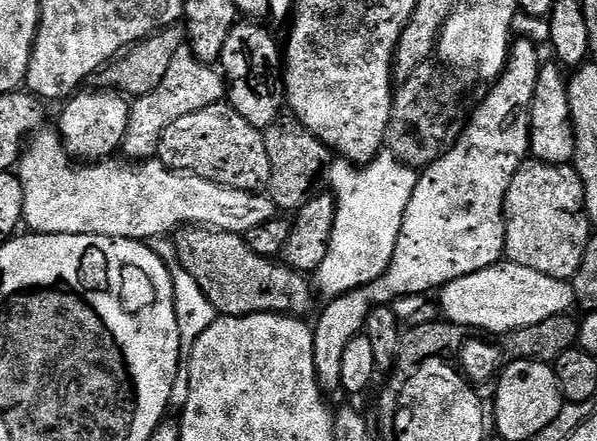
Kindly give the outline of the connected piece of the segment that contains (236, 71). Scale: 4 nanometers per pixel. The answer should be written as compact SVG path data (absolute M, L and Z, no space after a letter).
M255 20L236 21L235 27L225 39L225 48L221 48L218 65L227 83L226 101L253 128L266 130L272 126L285 110L285 91L283 89L283 68L285 65L281 46L269 31Z

